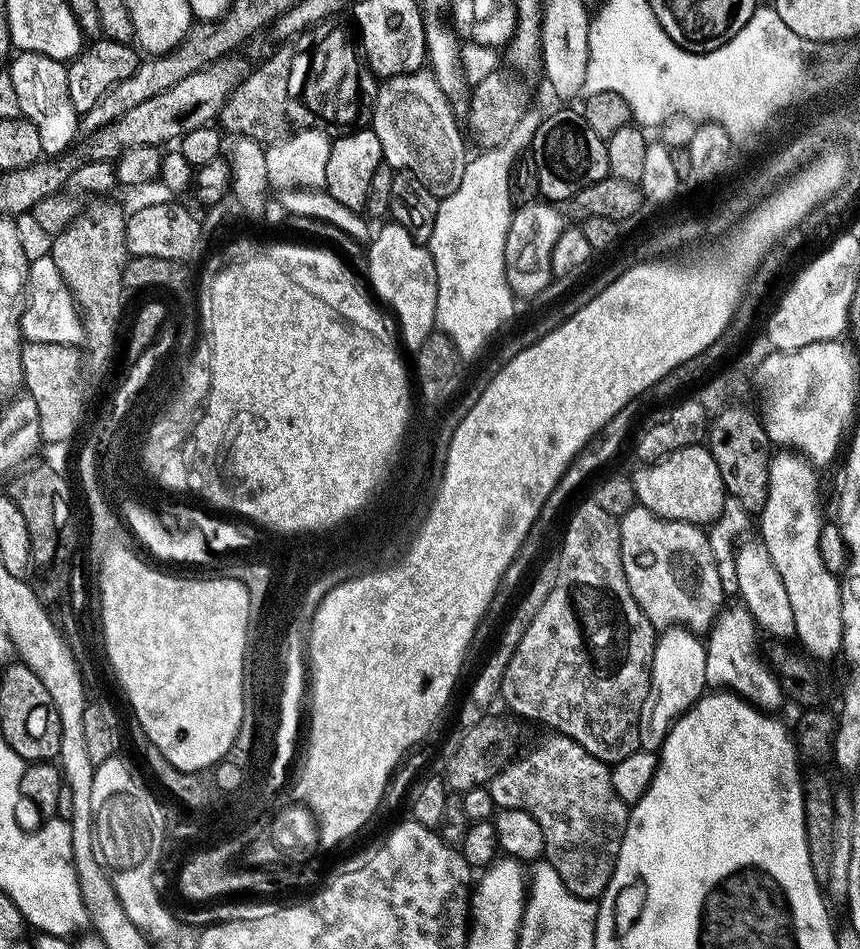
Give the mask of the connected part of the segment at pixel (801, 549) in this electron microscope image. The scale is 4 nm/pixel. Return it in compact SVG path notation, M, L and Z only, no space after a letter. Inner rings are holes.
M784 448L771 455L768 470L768 497L758 513L758 536L766 544L790 596L796 623L795 639L799 647L816 662L832 660L835 656L837 659L844 647L842 598L840 580L826 568L819 548L826 517L820 505L817 469L798 452Z

